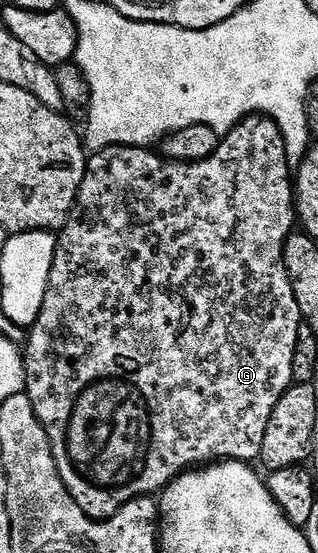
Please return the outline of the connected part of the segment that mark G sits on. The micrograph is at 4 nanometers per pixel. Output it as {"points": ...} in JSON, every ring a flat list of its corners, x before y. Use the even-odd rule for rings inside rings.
{"points":[[251,114,237,125,236,131,222,137,213,155,207,156,198,162,169,161,160,153,140,146,109,146,106,150,96,151,85,163,85,175,81,181,81,187,77,193,77,199,73,210,66,218,64,226,60,227,57,234,57,247,55,248,55,260,51,264,51,276,47,280,47,296,43,296,43,308,39,308,39,316,33,325,28,327,29,343,24,343,25,355,25,392,31,400,35,410,35,416,43,424,47,436,51,440,51,448,55,464,59,470,59,476,67,488,67,492,79,504,79,508,94,520,104,520,117,513,132,499,153,496,164,490,177,478,177,475,202,464,212,464,218,460,230,462,256,463,261,456,263,448,263,436,267,432,267,420,271,420,271,412,275,412,275,404,279,404,281,397,294,385,292,378,292,357,295,356,297,337,302,324,299,304,295,304,295,292,289,283,289,277,285,271,283,260,283,248,289,235,295,230,295,182,291,177,291,163,287,156,285,141,281,135,281,129,275,124,275,120,266,118,264,114],[113,250,121,258,113,258]]}

